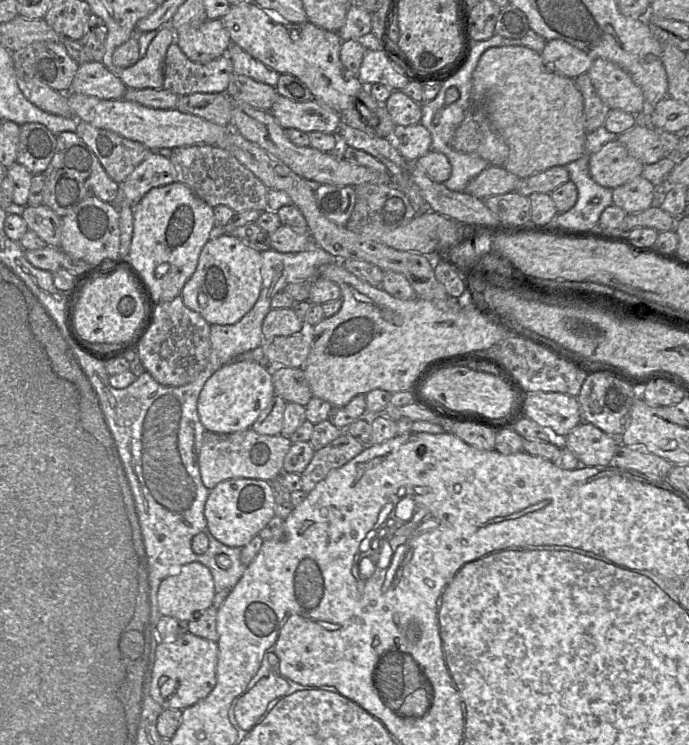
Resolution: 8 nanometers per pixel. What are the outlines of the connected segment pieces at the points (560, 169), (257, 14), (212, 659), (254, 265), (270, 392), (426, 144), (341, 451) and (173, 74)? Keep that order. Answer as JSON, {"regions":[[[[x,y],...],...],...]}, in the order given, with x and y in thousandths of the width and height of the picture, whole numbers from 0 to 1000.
{"regions":[[[[804,223],[781,234],[753,240],[745,258],[768,264],[772,259],[795,259],[827,242],[820,223]]],[[[369,1],[335,8],[321,28],[332,44],[337,59],[345,60],[405,99],[419,99],[437,107],[463,138],[489,152],[507,141],[518,141],[520,125],[528,114],[518,101],[498,91],[493,82],[496,52],[489,43],[472,40],[447,28],[421,31],[403,16],[380,12]]],[[[269,850],[251,860],[234,862],[221,898],[219,936],[238,952],[266,953],[299,937],[313,919],[316,866]]],[[[325,314],[308,318],[295,332],[286,358],[269,380],[261,399],[305,436],[338,436],[370,409],[380,387],[379,338],[348,321]]],[[[334,485],[296,515],[287,534],[287,557],[303,580],[340,581],[360,577],[399,530],[392,493],[367,485]]],[[[610,165],[575,169],[567,187],[581,207],[594,217],[620,207],[626,200],[626,180]]],[[[502,580],[457,605],[453,617],[435,636],[438,659],[448,662],[475,638],[522,609],[528,597]]],[[[251,56],[244,63],[238,82],[237,118],[258,129],[327,125],[338,99],[338,86],[329,74],[290,86],[277,82]]]]}

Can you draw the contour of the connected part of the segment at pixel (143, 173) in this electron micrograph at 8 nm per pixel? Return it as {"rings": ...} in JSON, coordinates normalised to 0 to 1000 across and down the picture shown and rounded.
{"rings":[[[219,204],[173,250],[180,263],[197,274],[219,254],[251,244],[257,244],[257,232],[247,213]]]}

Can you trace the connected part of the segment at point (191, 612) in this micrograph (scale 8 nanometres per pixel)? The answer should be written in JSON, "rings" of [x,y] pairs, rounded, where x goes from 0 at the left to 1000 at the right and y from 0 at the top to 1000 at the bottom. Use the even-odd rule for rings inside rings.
{"rings":[[[274,756],[232,783],[229,819],[235,827],[276,835],[308,815],[312,797],[305,765],[292,756]]]}

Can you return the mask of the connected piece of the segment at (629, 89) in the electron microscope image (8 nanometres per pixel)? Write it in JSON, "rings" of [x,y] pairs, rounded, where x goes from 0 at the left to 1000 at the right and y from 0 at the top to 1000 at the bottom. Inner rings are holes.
{"rings":[[[865,78],[852,98],[865,125],[885,146],[898,146],[919,154],[938,148],[932,119],[911,97],[893,85]]]}

